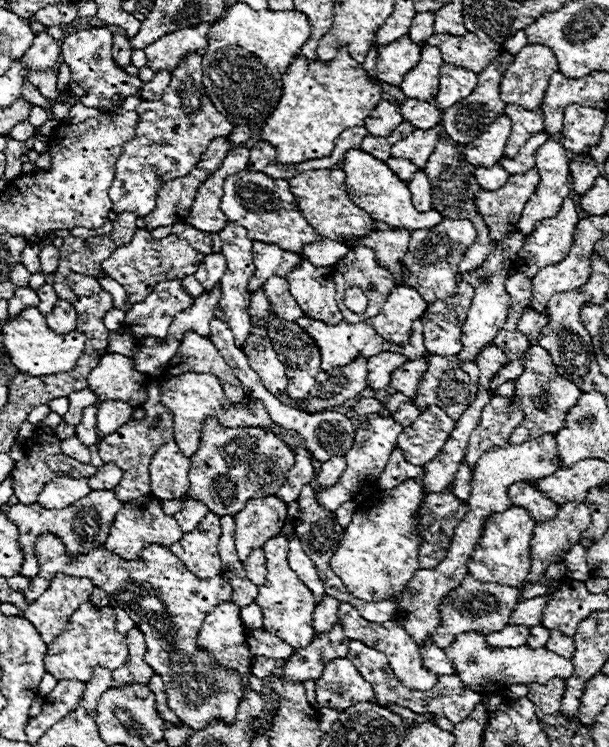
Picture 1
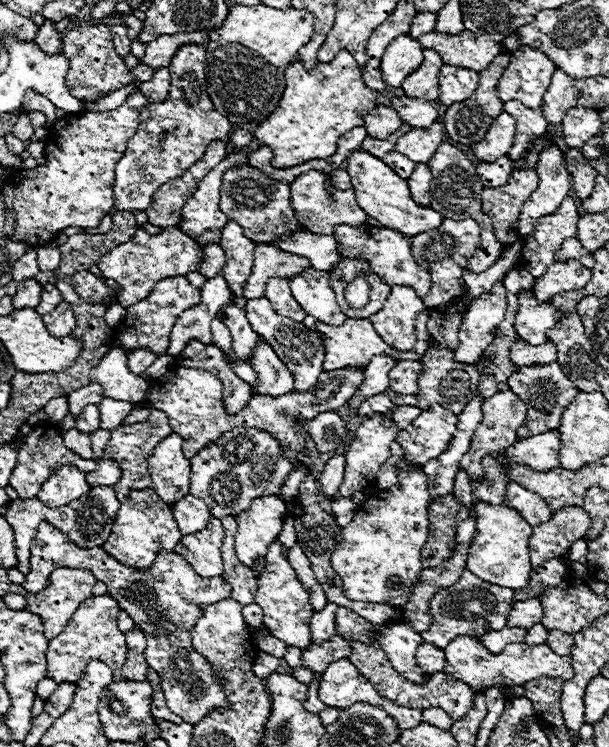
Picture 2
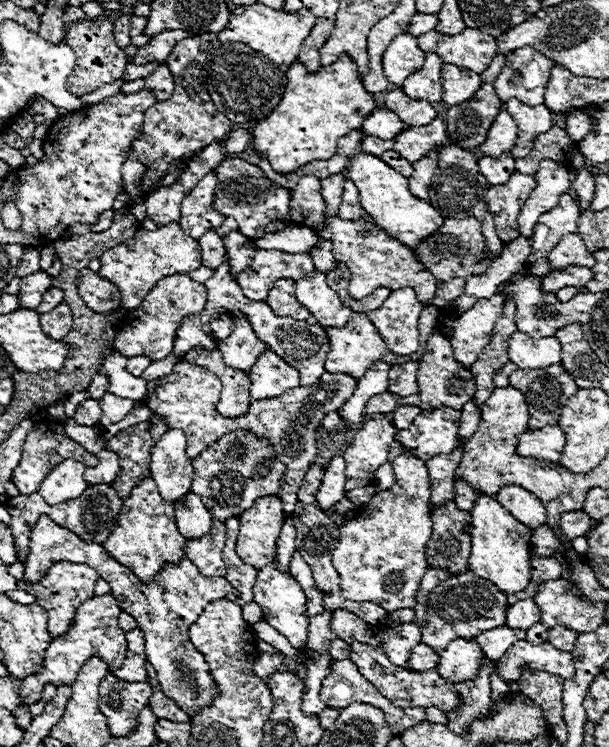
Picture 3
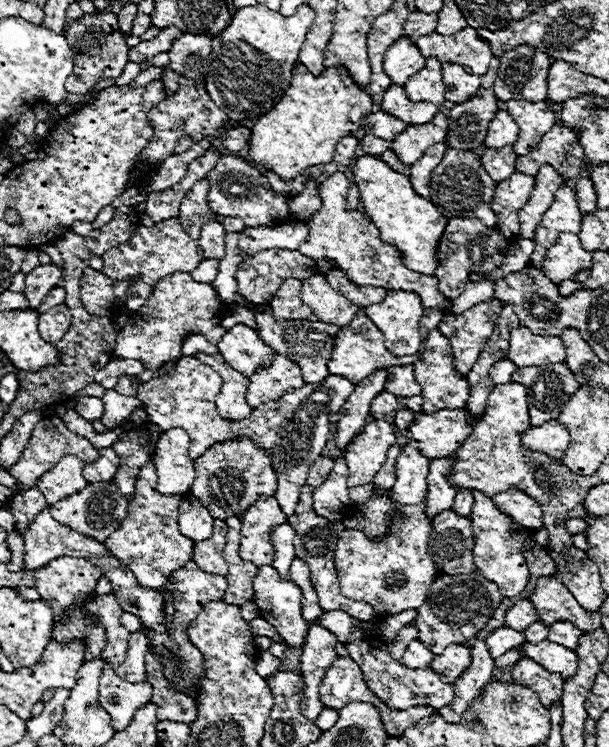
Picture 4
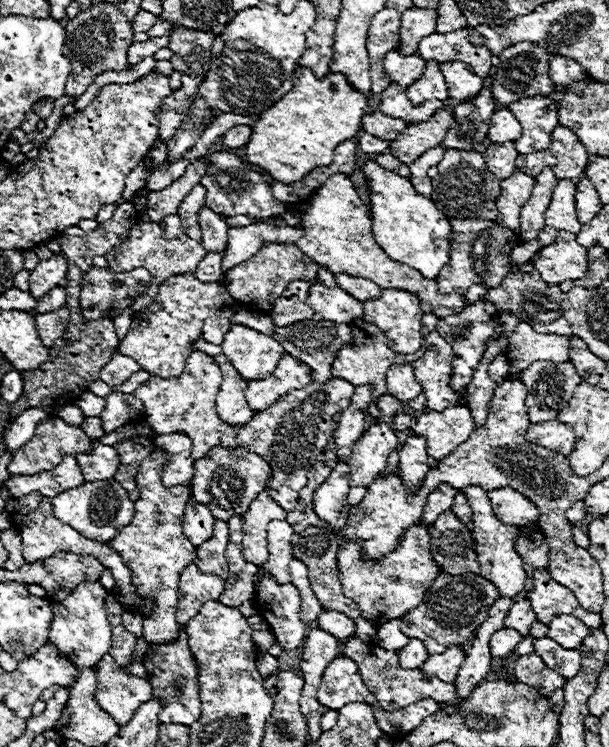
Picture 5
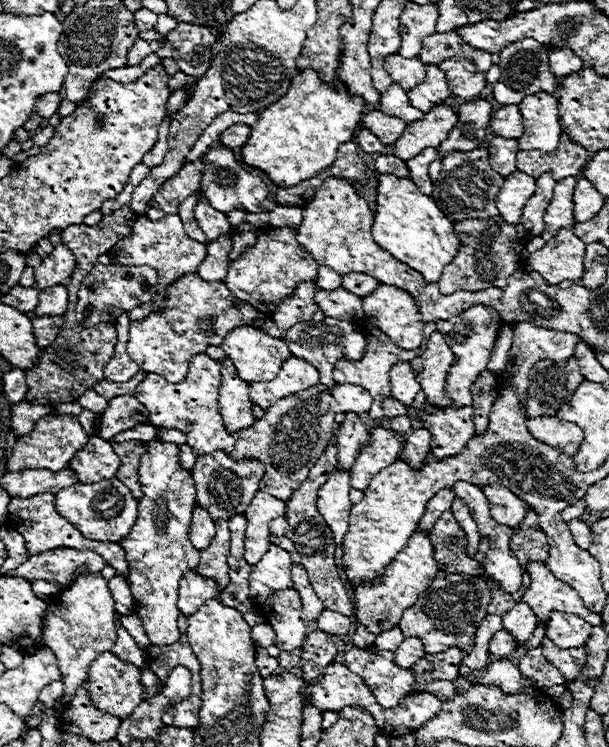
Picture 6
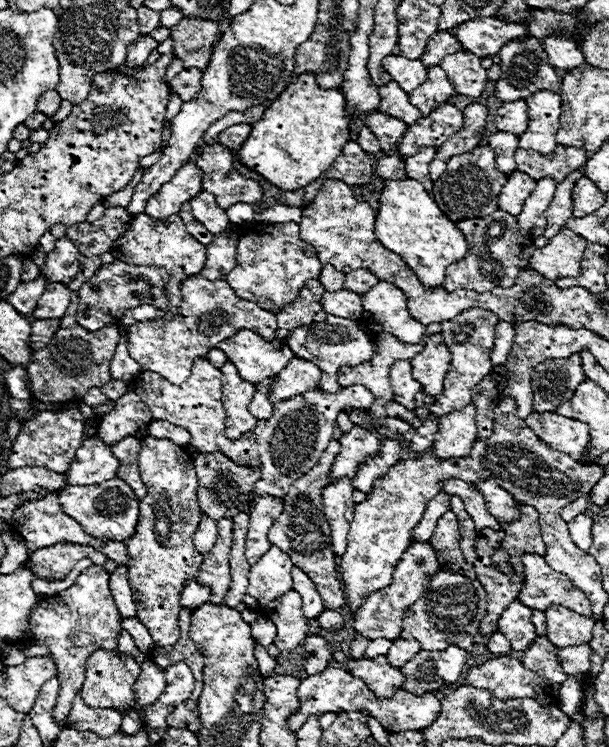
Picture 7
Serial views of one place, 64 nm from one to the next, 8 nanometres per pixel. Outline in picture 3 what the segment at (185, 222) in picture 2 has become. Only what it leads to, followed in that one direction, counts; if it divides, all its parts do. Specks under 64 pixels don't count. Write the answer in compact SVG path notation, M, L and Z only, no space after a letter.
M210 172L194 186L194 192L190 192L180 204L182 216L180 216L178 224L194 240L200 240L200 236L202 236L202 232L206 232L206 228L220 226L224 222L224 216L218 210L214 210L214 206L212 206L212 196L214 196L216 184L218 184L218 180Z

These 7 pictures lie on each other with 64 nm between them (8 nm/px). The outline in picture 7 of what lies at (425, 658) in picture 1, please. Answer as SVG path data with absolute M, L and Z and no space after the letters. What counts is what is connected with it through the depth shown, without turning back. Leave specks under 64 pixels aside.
M396 640L390 650L388 650L388 660L390 664L394 664L396 668L400 668L402 664L406 664L414 654L420 652L420 644L416 640Z

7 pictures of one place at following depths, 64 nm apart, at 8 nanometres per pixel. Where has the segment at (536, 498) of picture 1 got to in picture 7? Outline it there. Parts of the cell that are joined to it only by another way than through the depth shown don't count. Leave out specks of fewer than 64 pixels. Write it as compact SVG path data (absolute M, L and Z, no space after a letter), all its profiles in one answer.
M492 478L486 480L478 480L472 484L474 488L478 488L478 492L482 492L484 500L486 500L486 508L494 518L502 518L502 520L516 520L520 516L518 508L516 508L516 500L512 498L510 492L506 492L504 488L500 488Z

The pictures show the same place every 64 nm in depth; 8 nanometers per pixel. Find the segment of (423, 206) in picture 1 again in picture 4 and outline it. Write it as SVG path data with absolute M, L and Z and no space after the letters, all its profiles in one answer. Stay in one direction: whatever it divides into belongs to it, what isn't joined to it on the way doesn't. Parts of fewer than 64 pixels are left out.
M434 144L434 148L426 150L426 156L422 156L422 160L414 162L410 166L410 184L414 188L414 192L418 192L420 196L430 196L430 172L442 162L442 156L446 152L446 144Z

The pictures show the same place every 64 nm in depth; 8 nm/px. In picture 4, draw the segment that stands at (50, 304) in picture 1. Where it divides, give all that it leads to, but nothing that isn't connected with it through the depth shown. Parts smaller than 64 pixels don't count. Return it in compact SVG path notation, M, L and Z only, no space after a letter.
M52 288L50 294L44 298L44 302L36 308L36 312L38 312L38 314L48 312L50 308L54 308L54 306L58 306L58 304L64 304L64 298L66 298L64 288Z

